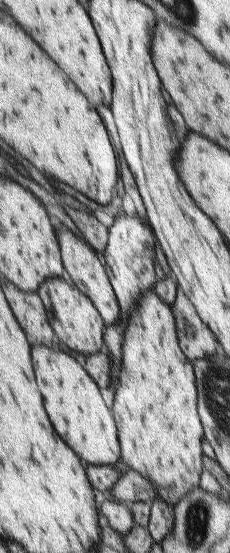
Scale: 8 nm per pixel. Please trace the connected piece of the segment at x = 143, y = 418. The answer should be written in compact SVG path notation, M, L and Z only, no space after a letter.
M154 290L146 291L130 313L124 336L113 410L120 431L121 459L129 470L140 473L153 484L158 499L174 508L190 490L199 486L198 472L203 473L200 442L205 429L196 412L196 370L192 370L192 364L180 348L172 308L162 302Z

